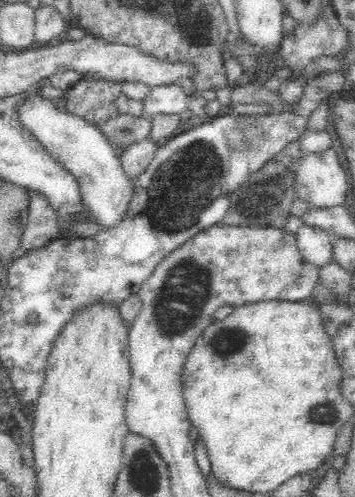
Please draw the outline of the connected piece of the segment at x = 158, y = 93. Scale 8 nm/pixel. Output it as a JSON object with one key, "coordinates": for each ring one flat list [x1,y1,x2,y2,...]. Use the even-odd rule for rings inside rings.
{"coordinates":[[178,84,152,86,141,100,143,115,180,114,187,109,189,94]]}

